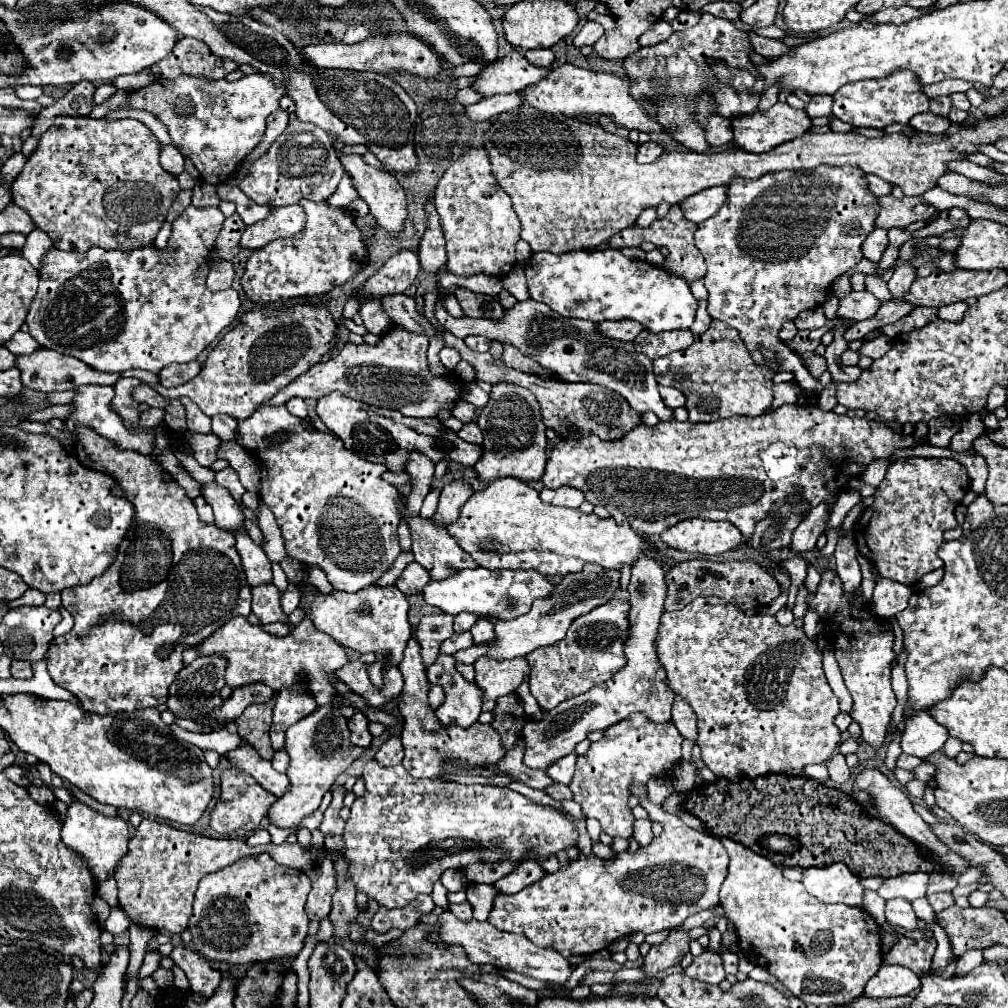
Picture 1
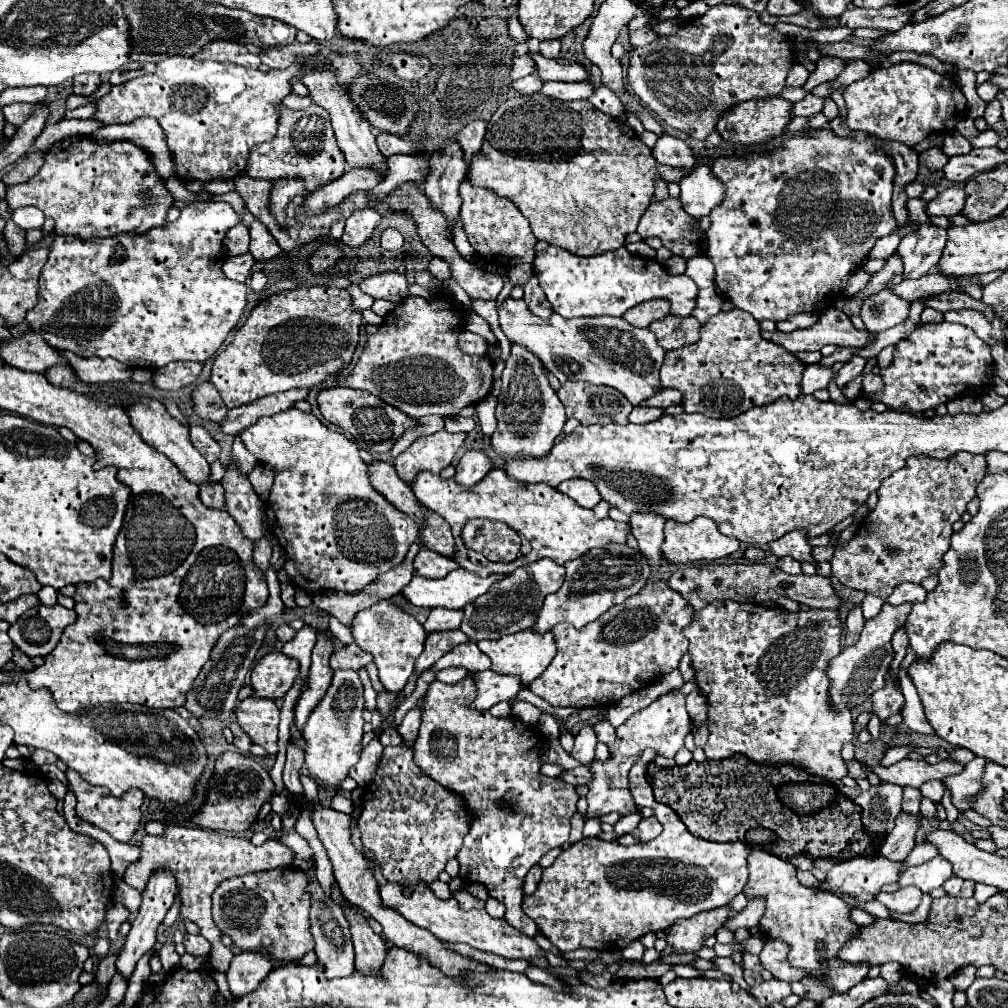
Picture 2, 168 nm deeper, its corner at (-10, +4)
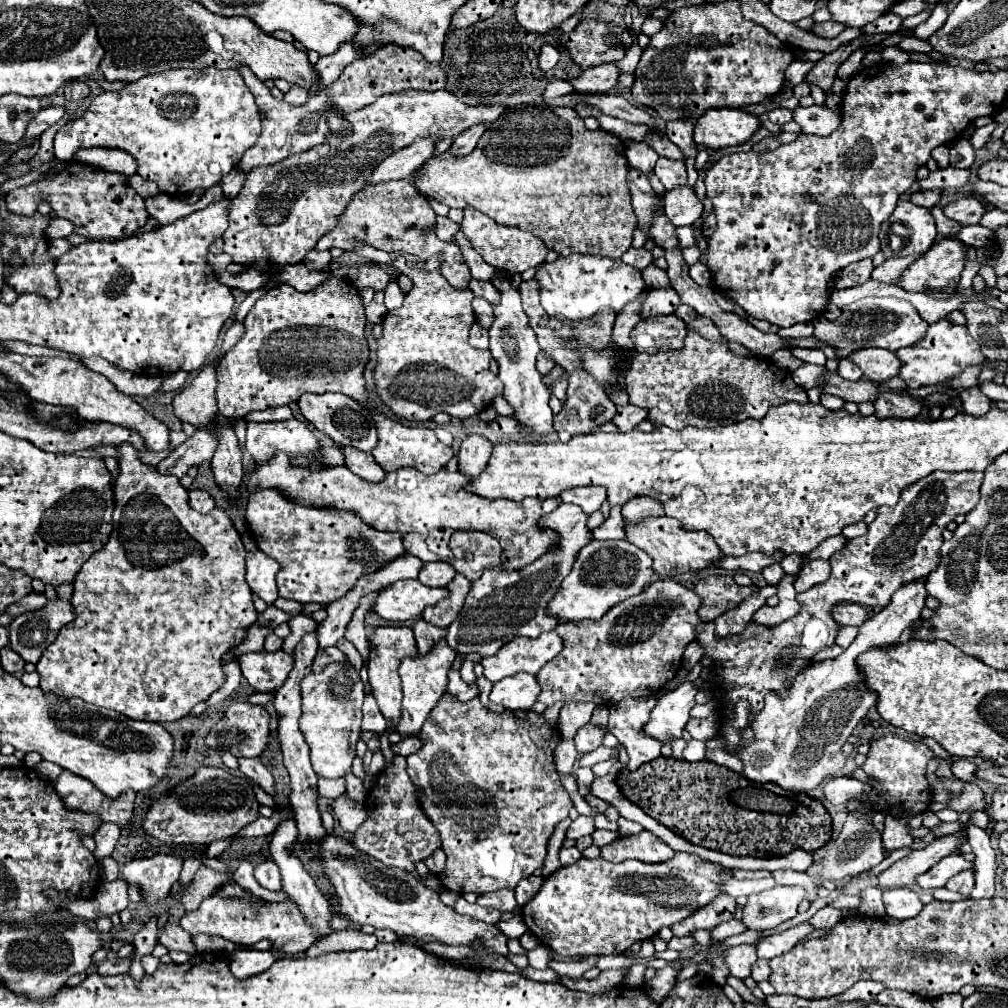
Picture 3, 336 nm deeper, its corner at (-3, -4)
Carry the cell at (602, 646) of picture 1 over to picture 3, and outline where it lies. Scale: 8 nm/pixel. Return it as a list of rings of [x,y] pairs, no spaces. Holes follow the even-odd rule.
[[[655,581],[639,595],[633,595],[617,603],[599,621],[571,621],[557,625],[555,631],[563,639],[565,647],[553,661],[549,661],[549,665],[541,667],[541,673],[537,673],[537,681],[541,685],[539,701],[543,701],[549,707],[561,699],[593,701],[595,705],[611,707],[625,697],[655,695],[681,669],[683,651],[695,639],[697,625],[703,621],[697,613],[699,607],[701,599],[695,597],[693,589],[675,581]]]

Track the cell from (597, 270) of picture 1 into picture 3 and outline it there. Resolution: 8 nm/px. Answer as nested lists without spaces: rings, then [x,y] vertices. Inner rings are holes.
[[[569,255],[559,257],[553,263],[541,263],[537,271],[541,283],[541,305],[557,319],[587,319],[595,315],[601,307],[611,307],[619,311],[625,303],[633,301],[645,291],[641,271],[623,263],[621,259],[597,257],[597,255]]]

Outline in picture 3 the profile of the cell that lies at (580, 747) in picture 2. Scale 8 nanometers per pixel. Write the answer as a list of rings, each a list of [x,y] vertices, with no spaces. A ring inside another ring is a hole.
[[[593,721],[585,723],[585,725],[577,731],[577,735],[575,735],[577,751],[579,751],[579,753],[589,753],[589,751],[597,749],[597,747],[603,743],[603,735],[605,735],[605,731],[599,729]]]

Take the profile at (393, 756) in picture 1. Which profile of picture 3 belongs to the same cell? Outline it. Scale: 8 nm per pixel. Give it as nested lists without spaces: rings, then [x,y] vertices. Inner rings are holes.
[[[441,641],[441,645],[435,645],[425,657],[405,657],[399,665],[399,677],[403,683],[403,717],[397,727],[403,735],[417,735],[423,727],[423,721],[431,713],[431,709],[437,705],[441,695],[447,689],[447,671],[453,665],[457,653],[447,645],[447,641]]]

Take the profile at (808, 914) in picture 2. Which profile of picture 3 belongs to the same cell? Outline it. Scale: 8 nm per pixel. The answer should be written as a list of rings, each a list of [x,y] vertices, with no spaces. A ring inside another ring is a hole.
[[[825,905],[811,917],[811,923],[815,925],[815,929],[825,929],[825,927],[835,927],[841,919],[843,919],[843,913],[839,909]]]

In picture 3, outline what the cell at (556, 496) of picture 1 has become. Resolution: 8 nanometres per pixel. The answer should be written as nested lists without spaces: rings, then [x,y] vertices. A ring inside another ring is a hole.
[[[575,487],[575,489],[567,489],[561,495],[563,503],[573,503],[579,505],[585,513],[593,513],[601,507],[601,503],[607,499],[605,489],[601,487]]]

